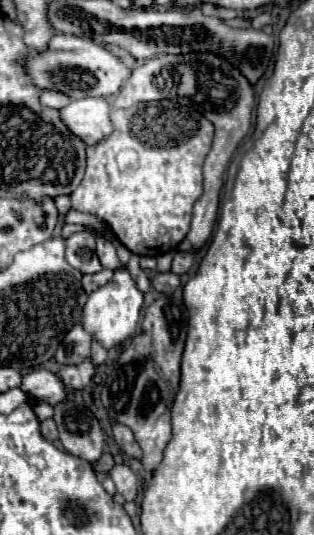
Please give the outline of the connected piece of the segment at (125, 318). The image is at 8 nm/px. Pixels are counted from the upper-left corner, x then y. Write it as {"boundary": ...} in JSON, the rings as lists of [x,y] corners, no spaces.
{"boundary":[[[117,269],[113,279],[103,285],[101,289],[89,293],[89,299],[83,307],[83,319],[81,325],[85,325],[85,331],[91,337],[97,337],[105,349],[121,345],[127,337],[131,337],[139,323],[139,311],[143,305],[143,293],[135,287],[135,281],[131,279],[127,269]]]}

